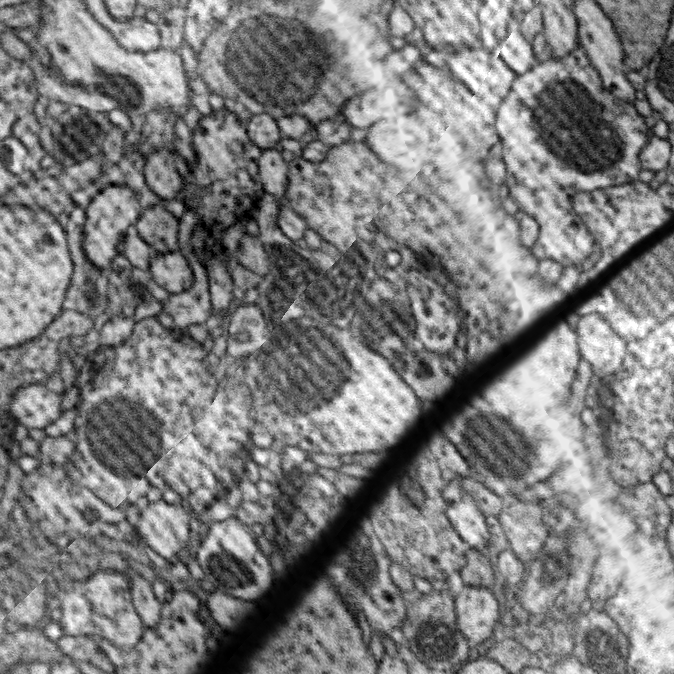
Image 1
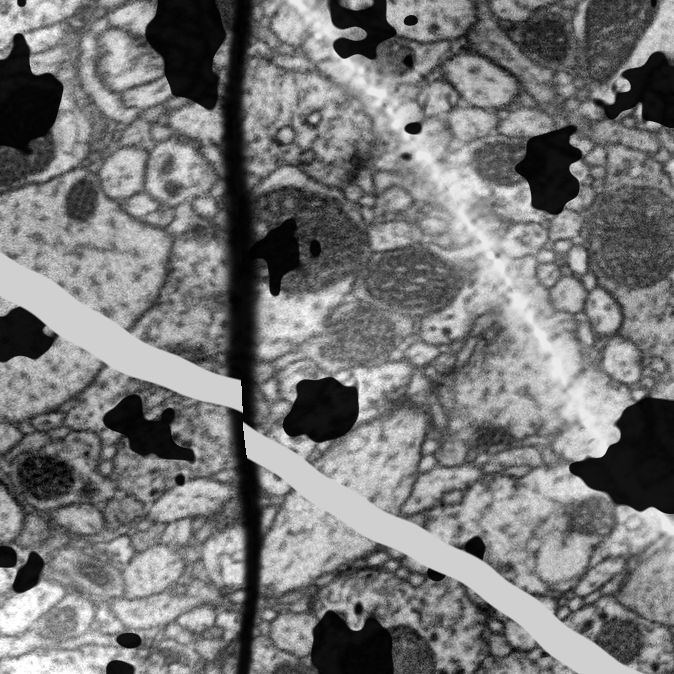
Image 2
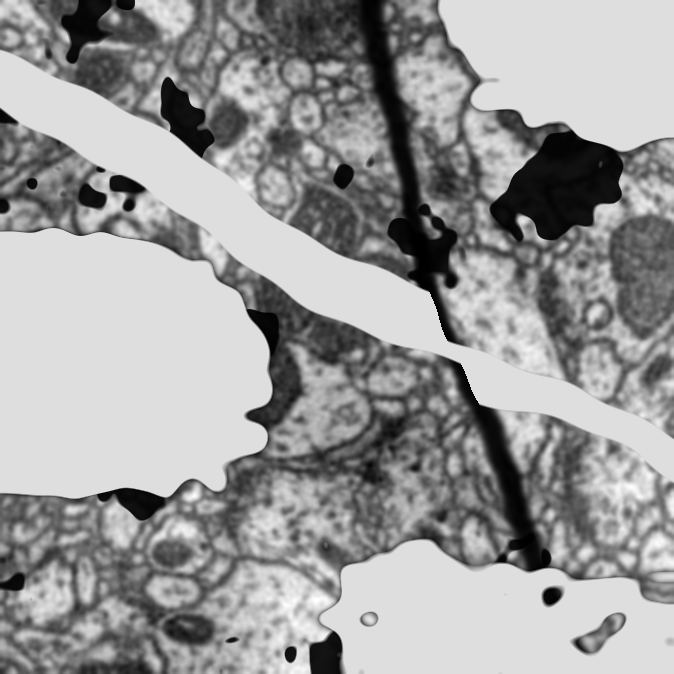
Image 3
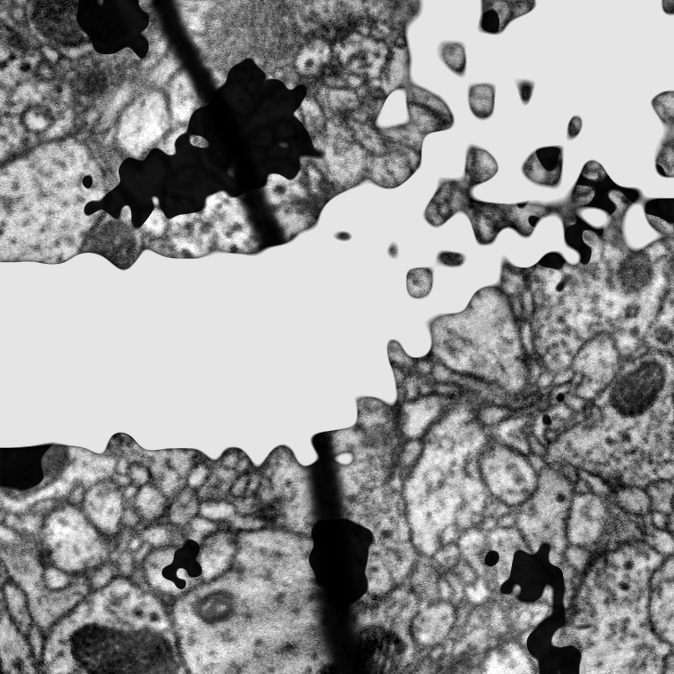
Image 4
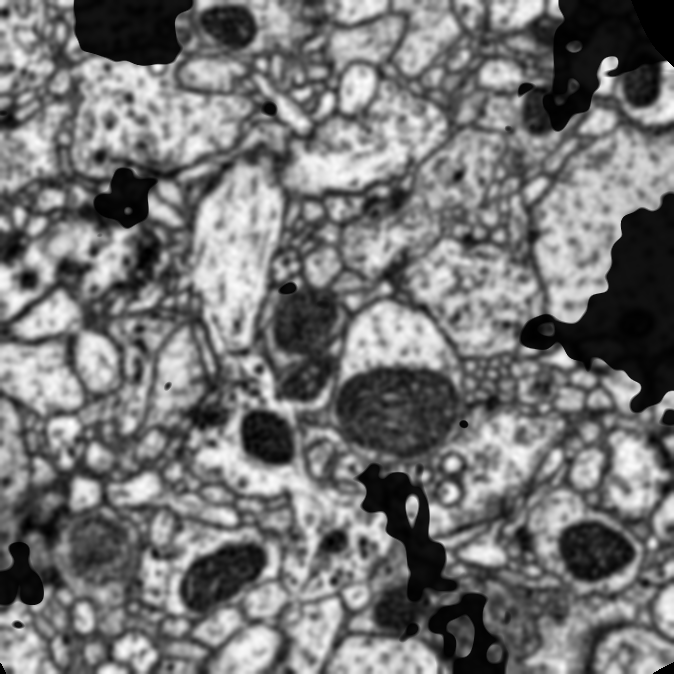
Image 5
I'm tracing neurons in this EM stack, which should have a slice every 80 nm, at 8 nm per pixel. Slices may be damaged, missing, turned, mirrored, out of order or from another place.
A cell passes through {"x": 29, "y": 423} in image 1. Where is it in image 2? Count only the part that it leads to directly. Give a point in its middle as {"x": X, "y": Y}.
{"x": 290, "y": 28}

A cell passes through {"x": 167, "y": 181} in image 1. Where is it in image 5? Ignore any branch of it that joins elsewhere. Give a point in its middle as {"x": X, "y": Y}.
{"x": 212, "y": 630}

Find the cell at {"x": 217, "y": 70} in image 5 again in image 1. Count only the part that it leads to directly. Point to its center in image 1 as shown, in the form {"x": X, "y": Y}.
{"x": 601, "y": 347}

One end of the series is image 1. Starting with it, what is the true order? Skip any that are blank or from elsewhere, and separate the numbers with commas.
1, 3, 2, 4, 5

